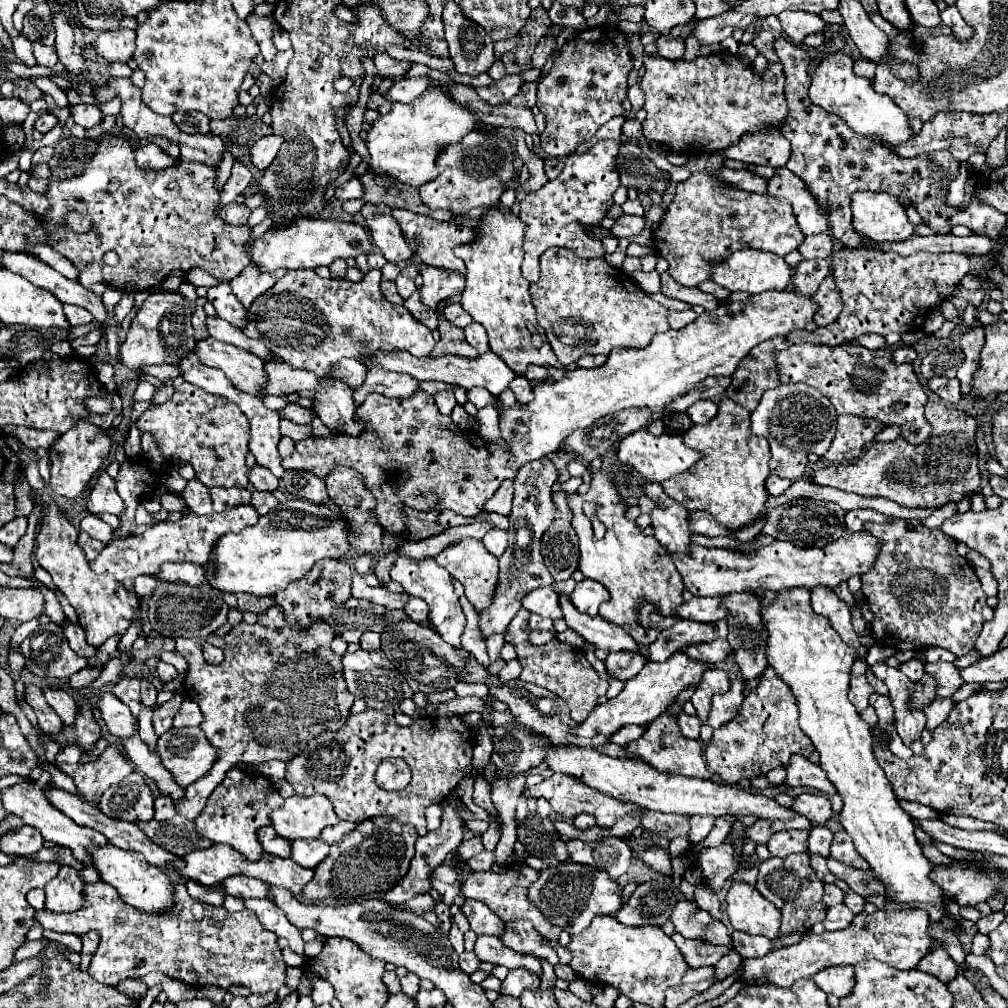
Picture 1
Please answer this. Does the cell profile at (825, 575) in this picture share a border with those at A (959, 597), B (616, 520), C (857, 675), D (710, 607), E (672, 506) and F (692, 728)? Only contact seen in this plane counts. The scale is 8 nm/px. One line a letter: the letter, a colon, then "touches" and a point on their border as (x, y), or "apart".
A: touches (880, 549)
B: touches (677, 570)
C: apart
D: touches (707, 596)
E: touches (681, 552)
F: apart

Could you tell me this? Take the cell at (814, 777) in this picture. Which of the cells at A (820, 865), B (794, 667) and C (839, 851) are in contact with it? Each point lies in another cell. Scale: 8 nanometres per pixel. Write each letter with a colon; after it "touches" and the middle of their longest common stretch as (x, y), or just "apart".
A: apart
B: touches (827, 777)
C: apart

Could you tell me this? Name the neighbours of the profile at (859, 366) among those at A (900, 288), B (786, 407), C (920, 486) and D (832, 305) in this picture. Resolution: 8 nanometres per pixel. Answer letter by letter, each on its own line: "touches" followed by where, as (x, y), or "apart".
A: touches (820, 343)
B: touches (817, 390)
C: touches (922, 442)
D: apart

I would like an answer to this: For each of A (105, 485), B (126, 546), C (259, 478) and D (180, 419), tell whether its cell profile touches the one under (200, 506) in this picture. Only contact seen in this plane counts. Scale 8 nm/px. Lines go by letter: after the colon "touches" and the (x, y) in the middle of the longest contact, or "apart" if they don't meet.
A: apart
B: touches (201, 514)
C: apart
D: touches (202, 482)

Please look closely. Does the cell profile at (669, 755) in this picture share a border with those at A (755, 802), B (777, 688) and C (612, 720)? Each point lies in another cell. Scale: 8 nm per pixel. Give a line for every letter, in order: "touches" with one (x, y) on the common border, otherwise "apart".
A: touches (673, 773)
B: touches (705, 762)
C: touches (671, 703)

